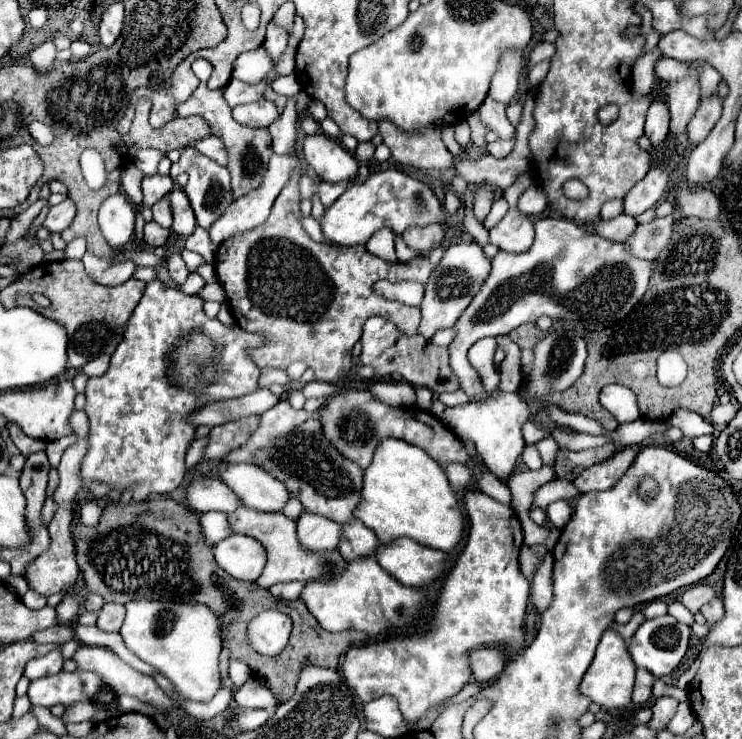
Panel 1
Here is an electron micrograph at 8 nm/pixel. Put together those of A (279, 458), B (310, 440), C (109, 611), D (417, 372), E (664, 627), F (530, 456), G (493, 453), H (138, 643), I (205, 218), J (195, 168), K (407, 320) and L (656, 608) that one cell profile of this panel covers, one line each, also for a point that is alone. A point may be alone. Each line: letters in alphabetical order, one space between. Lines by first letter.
A B
C
D
E
F
G
H
I J
K
L

